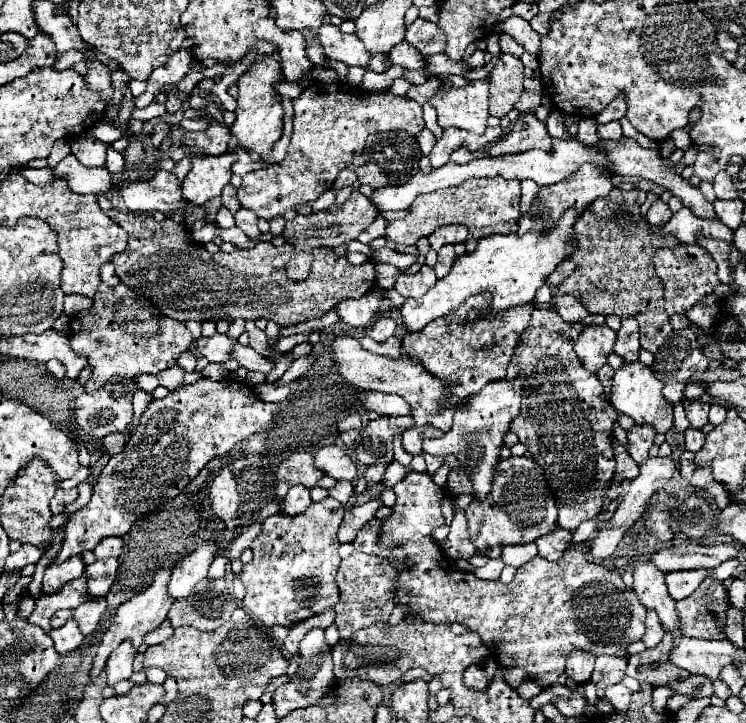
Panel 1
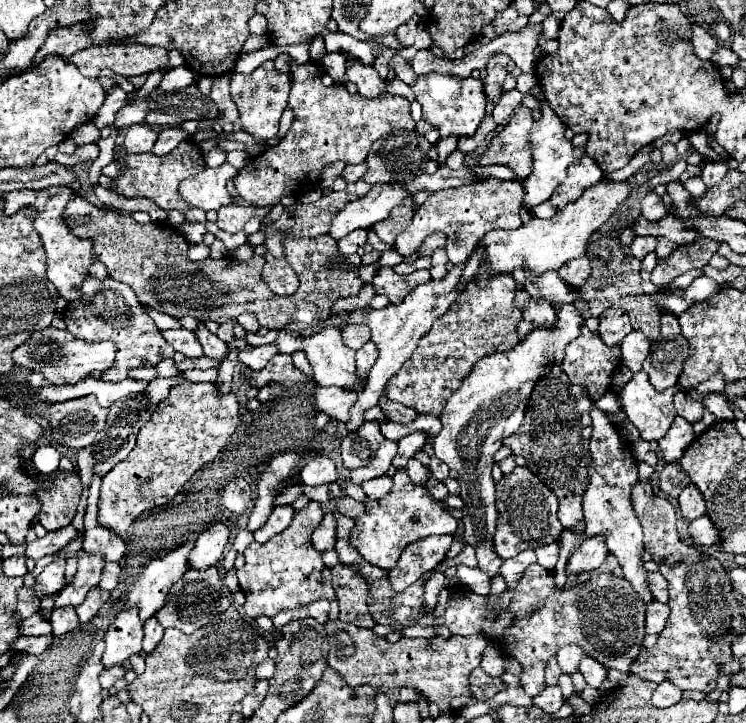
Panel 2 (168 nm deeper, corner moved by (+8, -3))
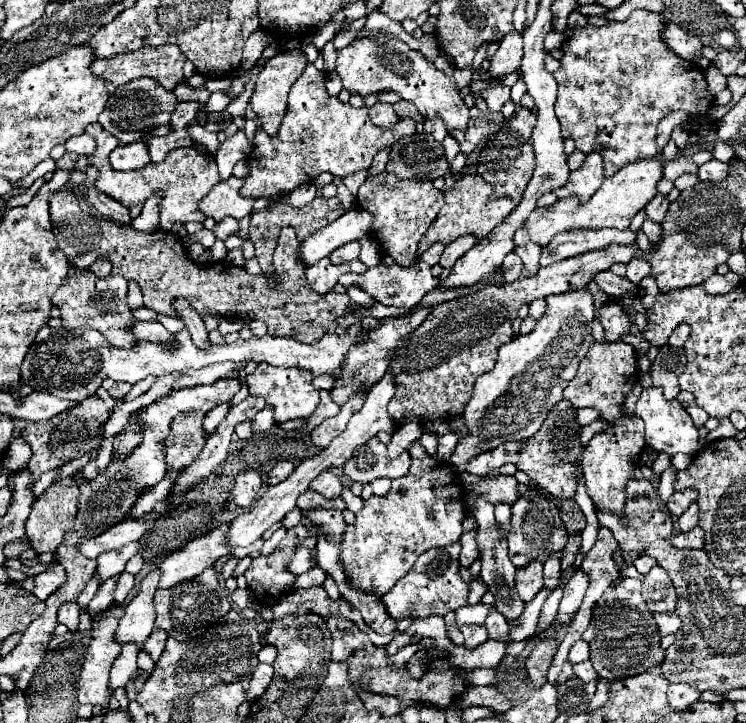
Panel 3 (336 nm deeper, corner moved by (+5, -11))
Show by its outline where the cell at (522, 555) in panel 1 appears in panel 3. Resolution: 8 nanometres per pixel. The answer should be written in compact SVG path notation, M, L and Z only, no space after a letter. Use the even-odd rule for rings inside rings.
M533 561L531 565L517 569L515 575L515 589L521 601L531 601L535 593L543 587L543 567L539 561Z

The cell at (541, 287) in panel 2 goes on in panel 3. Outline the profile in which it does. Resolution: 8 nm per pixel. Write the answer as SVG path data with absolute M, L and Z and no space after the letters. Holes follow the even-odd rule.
M527 243L527 245L521 245L521 247L515 247L513 249L521 261L523 261L523 271L521 271L521 277L533 277L537 271L539 271L539 257L541 257L541 247L535 245L535 243Z

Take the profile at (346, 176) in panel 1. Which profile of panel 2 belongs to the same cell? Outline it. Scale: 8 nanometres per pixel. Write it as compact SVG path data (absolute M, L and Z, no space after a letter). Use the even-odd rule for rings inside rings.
M358 163L358 165L346 165L342 177L348 181L348 183L356 183L360 177L364 177L368 171L368 165L366 163Z

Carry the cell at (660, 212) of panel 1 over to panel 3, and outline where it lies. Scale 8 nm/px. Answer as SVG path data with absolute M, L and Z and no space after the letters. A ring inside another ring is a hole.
M655 195L647 207L645 207L645 213L647 213L647 219L655 221L655 223L663 223L665 219L665 213L667 213L667 207L669 207L669 199L665 195Z

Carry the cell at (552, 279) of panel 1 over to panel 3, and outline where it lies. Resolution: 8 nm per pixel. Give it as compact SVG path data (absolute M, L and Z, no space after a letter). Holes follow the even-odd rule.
M599 271L599 273L595 273L593 281L597 283L597 287L601 291L605 291L607 295L613 295L613 297L619 297L619 295L629 293L629 291L637 291L637 287L633 283L629 283L627 277L617 277L611 271Z

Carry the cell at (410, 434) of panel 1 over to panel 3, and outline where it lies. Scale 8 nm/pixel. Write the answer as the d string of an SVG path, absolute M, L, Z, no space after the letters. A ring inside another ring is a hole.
M371 437L365 445L353 451L353 457L343 465L343 471L353 481L369 483L377 477L403 477L408 472L410 464L411 457L407 451L397 459L391 460L387 457L387 447L377 437Z

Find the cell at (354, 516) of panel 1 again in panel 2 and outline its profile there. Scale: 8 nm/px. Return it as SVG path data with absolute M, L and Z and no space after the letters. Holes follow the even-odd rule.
M332 513L324 515L320 527L316 527L316 531L312 533L310 543L312 543L312 547L316 547L316 551L320 551L320 553L334 549L334 543L336 543L336 519L334 519Z

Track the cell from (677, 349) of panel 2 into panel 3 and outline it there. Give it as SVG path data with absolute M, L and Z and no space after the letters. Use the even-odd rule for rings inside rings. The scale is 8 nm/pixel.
M663 345L657 353L655 363L651 365L651 381L655 387L663 389L665 399L675 399L679 395L679 375L687 363L683 347Z

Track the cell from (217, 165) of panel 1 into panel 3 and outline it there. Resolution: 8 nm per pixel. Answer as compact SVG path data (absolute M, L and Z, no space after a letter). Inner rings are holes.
M233 175L225 181L219 181L199 201L199 209L207 217L213 217L215 221L221 221L223 217L235 217L235 219L247 217L251 213L253 199L247 199L247 197L239 195L241 185L243 185L243 179L237 179Z

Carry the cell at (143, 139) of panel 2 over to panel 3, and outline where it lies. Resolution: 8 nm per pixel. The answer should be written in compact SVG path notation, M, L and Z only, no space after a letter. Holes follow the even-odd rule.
M137 141L137 143L129 143L123 147L117 147L111 151L109 155L111 167L117 171L129 171L129 169L141 169L147 163L151 163L149 159L149 149L145 143Z

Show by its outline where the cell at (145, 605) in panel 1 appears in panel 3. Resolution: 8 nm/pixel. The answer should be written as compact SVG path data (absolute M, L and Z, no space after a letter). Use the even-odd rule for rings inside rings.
M227 523L223 527L207 529L207 535L193 537L187 547L179 547L171 559L163 559L163 563L155 569L161 571L161 579L157 589L171 589L185 579L193 579L201 575L207 567L213 567L223 551L223 531L227 531Z

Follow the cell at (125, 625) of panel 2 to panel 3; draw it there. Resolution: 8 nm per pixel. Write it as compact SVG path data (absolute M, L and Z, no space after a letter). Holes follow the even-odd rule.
M149 571L149 575L141 581L139 593L131 599L125 615L119 619L119 629L115 633L115 641L119 645L133 643L139 647L139 651L143 651L143 645L155 627L153 595L157 591L157 581L159 571Z

